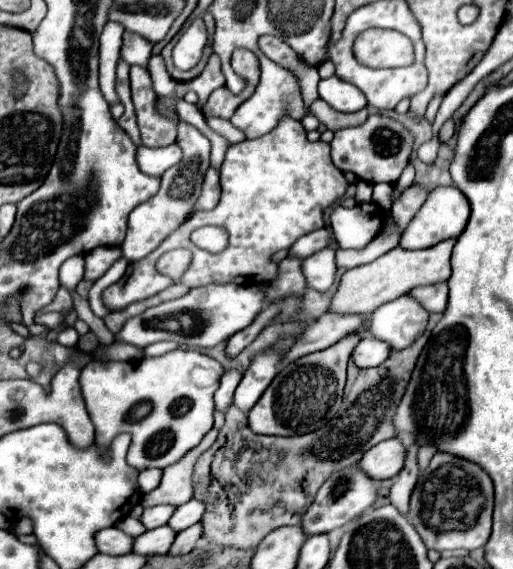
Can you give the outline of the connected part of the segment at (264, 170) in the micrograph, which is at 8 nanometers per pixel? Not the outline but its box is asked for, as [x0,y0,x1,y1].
[102,118,348,310]

